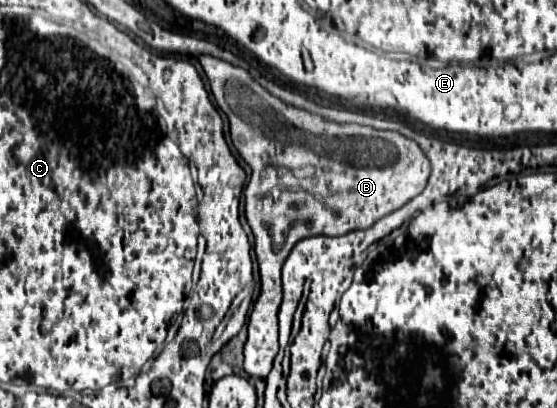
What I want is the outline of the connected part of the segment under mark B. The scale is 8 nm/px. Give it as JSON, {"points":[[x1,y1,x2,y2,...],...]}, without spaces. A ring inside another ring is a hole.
{"points":[[199,56,199,62,209,78,211,92,219,104,219,108,227,114,231,126,231,140,243,160,251,166,253,174,249,184,245,186,245,216,255,236,255,256,261,272,261,294,253,304,249,316,249,336,245,342,245,370,253,378,265,378,271,372,273,358,277,356,279,342,277,342,277,312,281,306,281,266,301,238,309,236,341,236,351,230,363,230,373,226,383,216,399,210,405,202,421,194,427,184,431,166,419,146,401,136,399,132,389,130,375,130,369,126,359,124,337,124,323,120,317,114,287,106,279,98,265,92,243,68,235,68,225,60,213,56],[291,162,305,162,303,166,319,166,313,176,297,178,291,170,285,170,277,164]]}

